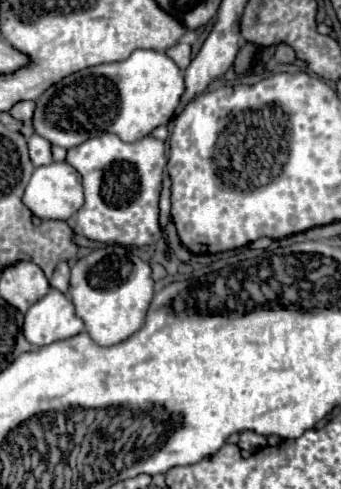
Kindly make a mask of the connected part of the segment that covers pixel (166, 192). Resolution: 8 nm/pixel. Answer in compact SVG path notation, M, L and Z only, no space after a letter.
M164 175L164 189L162 189L162 197L160 197L160 223L162 223L162 229L168 223L168 215L170 215L170 177Z

